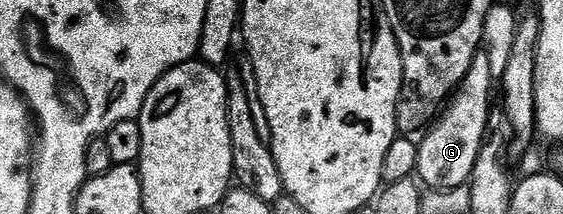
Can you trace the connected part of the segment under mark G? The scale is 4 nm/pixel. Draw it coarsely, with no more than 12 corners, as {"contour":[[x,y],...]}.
{"contour":[[479,51],[417,146],[433,191],[472,178],[491,125],[493,61]]}

